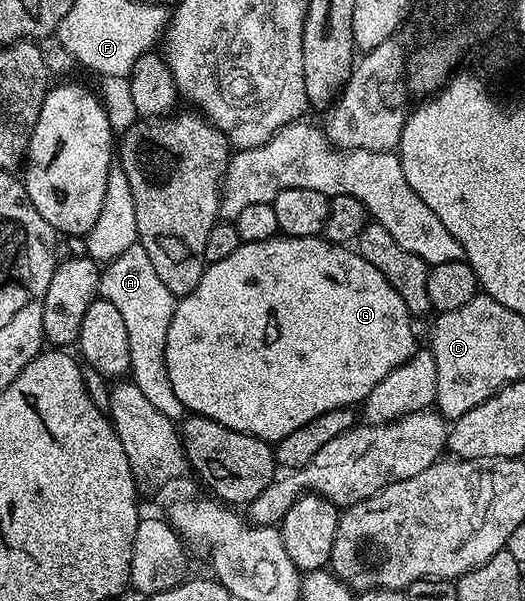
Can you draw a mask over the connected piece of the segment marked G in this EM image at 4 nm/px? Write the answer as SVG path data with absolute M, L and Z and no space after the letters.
M276 236L260 242L244 242L237 248L237 252L233 252L233 256L210 263L204 270L197 288L176 301L165 344L165 367L168 369L174 395L183 405L184 411L212 418L217 420L217 424L225 424L225 428L252 434L255 438L264 438L266 442L274 444L289 436L289 432L297 432L301 424L309 424L309 420L325 412L351 408L362 403L363 399L369 396L371 389L381 384L385 376L389 376L389 372L393 372L415 355L417 343L411 322L413 316L405 308L405 300L397 296L397 288L393 288L393 284L389 284L389 280L385 280L385 276L381 276L381 272L377 272L377 268L373 268L369 260L362 258L358 249L348 248L337 242L328 242L322 236Z

